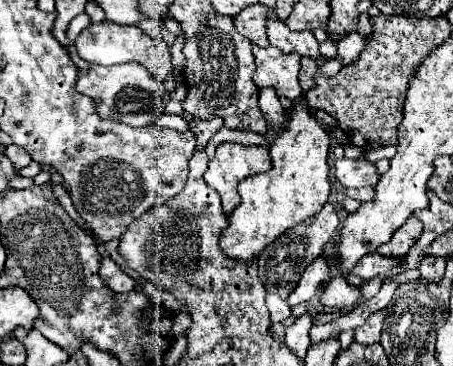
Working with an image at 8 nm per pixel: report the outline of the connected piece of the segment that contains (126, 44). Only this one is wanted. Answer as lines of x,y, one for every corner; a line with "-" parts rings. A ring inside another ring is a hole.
100,21
100,23
94,23
94,39
80,39
78,43
82,43
82,45
76,45
78,55
90,63
116,65
116,63
126,63
126,61
138,61
146,65
150,73
154,75
154,79
158,79
160,83
164,83
172,71
168,45
164,41
152,39
138,27
124,27
110,21

